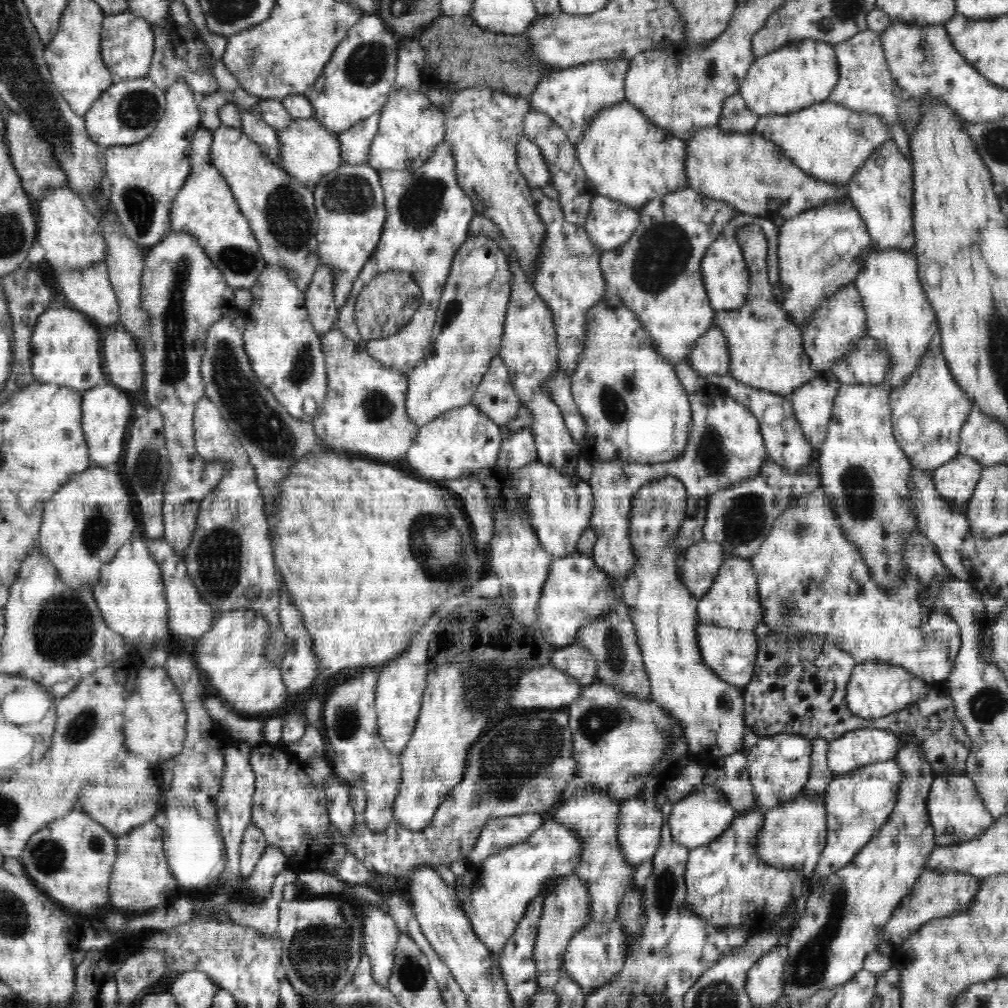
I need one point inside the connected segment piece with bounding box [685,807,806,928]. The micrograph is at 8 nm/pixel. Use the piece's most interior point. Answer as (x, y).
(727, 883)

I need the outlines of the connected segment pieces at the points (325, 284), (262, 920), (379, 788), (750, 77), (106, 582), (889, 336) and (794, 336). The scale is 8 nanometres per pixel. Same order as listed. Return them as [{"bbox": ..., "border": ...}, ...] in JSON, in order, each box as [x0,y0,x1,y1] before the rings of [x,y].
[{"bbox":[304,265,339,335],"border":[[[320,265],[313,280],[304,290],[304,306],[308,311],[314,331],[319,335],[335,327],[339,306],[334,302],[334,269]]]},{"bbox":[222,866,298,937],"border":[[[286,866],[283,872],[276,876],[271,895],[264,902],[239,902],[222,913],[223,919],[239,922],[260,931],[266,937],[273,937],[279,927],[279,905],[283,902],[284,887],[296,879],[298,872],[298,869]]]},{"bbox":[322,666,402,832],"border":[[[379,666],[372,667],[362,676],[354,676],[338,685],[325,700],[322,720],[330,746],[334,748],[335,758],[330,764],[334,775],[350,787],[364,790],[367,805],[364,809],[363,822],[372,832],[384,832],[393,821],[393,804],[402,782],[402,767],[399,756],[385,748],[379,733],[377,710],[375,709],[375,692],[380,672]]]},{"bbox":[738,39,838,116],"border":[[[814,39],[795,40],[764,56],[755,57],[738,92],[742,95],[748,108],[756,112],[758,116],[781,115],[826,101],[832,88],[838,82],[838,74],[838,61],[831,44]]]},{"bbox":[93,534,168,648],"border":[[[136,534],[124,544],[110,562],[100,569],[99,581],[93,586],[93,597],[109,629],[120,634],[126,644],[152,648],[168,632],[168,603],[162,571],[150,555],[148,538]]]},{"bbox":[854,248,939,390],"border":[[[874,248],[854,282],[865,310],[866,336],[878,341],[890,359],[890,372],[884,382],[888,390],[908,383],[912,372],[928,352],[932,337],[939,332],[936,311],[929,304],[919,279],[919,263],[913,251]]]},{"bbox":[712,223,818,398],"border":[[[758,223],[743,226],[736,239],[751,275],[751,295],[744,306],[734,311],[716,311],[712,327],[718,327],[728,341],[730,366],[728,375],[752,388],[788,398],[798,388],[813,380],[818,372],[803,347],[803,331],[775,299],[773,286],[767,278],[769,244]]]}]

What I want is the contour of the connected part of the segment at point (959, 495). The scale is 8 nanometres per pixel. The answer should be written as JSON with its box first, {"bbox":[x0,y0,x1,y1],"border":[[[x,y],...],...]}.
{"bbox":[932,453,982,511],"border":[[[958,453],[946,464],[935,468],[932,481],[936,491],[953,504],[955,510],[966,511],[982,469],[976,460]]]}

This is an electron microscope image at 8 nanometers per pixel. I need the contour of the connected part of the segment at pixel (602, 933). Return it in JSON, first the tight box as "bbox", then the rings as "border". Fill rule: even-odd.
{"bbox":[562,922,626,995],"border":[[[609,922],[587,924],[572,935],[568,941],[566,952],[563,956],[562,968],[568,972],[568,975],[582,988],[585,995],[610,984],[616,976],[620,976],[621,968],[626,958],[626,935],[624,929],[618,924],[618,928],[608,928]]]}

